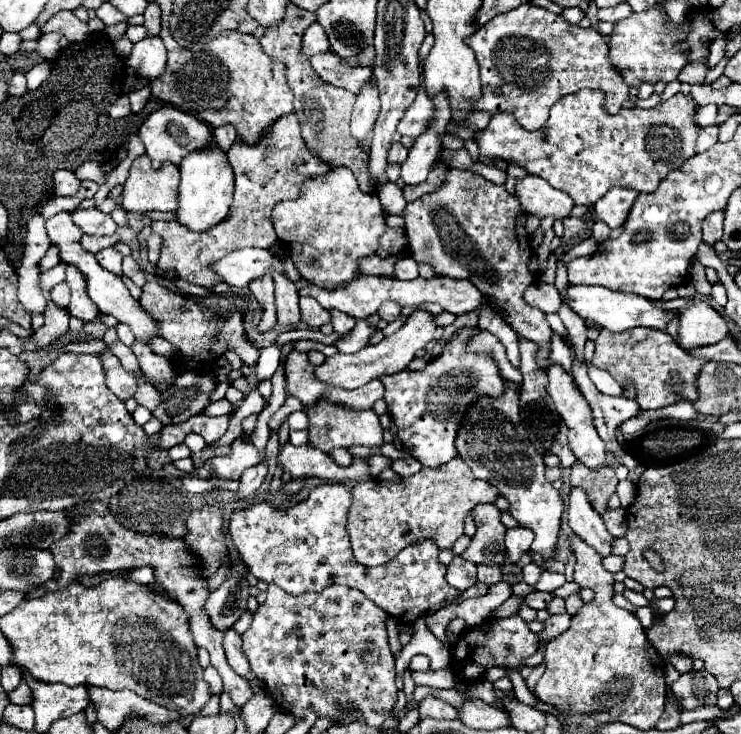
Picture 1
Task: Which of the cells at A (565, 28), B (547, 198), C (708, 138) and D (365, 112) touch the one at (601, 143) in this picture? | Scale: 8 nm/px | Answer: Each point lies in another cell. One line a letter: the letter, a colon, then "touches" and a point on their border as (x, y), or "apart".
A: touches (554, 104)
B: touches (552, 186)
C: touches (696, 141)
D: apart

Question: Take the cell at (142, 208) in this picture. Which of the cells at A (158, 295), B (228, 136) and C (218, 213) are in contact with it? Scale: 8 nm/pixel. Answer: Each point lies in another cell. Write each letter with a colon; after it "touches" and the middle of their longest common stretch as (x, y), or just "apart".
A: apart
B: apart
C: touches (178, 188)

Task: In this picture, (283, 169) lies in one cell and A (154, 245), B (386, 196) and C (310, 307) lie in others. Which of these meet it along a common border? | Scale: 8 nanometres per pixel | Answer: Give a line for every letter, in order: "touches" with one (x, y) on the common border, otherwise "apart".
A: touches (160, 245)
B: apart
C: apart

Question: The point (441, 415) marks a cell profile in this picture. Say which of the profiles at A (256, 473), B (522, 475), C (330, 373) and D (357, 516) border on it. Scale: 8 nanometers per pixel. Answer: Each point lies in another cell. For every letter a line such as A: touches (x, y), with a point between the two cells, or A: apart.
A: apart
B: touches (466, 410)
C: touches (393, 373)
D: touches (442, 464)

